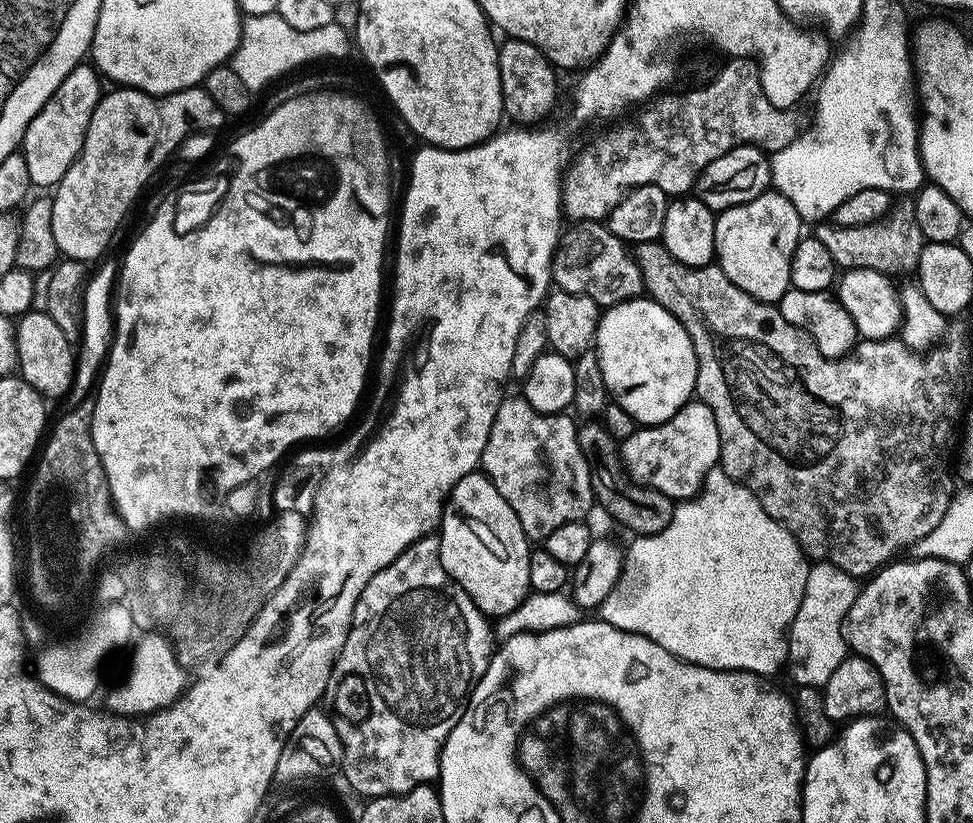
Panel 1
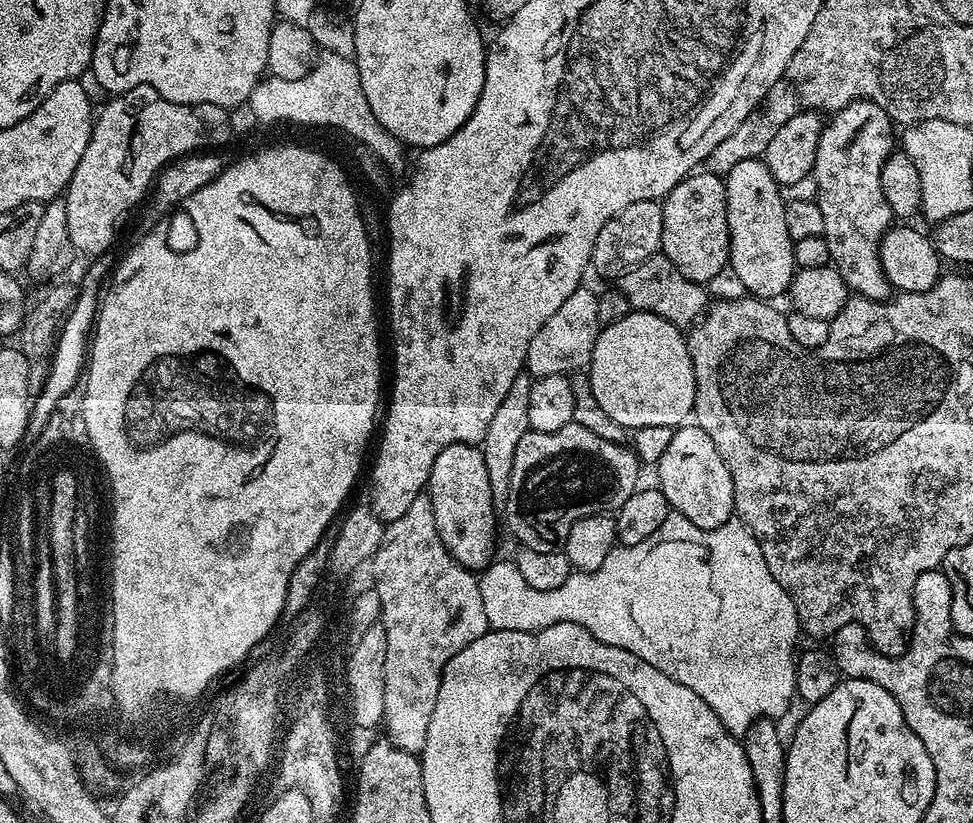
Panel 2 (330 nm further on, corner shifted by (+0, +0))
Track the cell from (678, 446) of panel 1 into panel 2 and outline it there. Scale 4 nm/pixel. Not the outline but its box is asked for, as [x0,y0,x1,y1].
[654,422,736,530]

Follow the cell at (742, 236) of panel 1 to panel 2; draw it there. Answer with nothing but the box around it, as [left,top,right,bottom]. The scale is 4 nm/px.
[724,158,798,301]

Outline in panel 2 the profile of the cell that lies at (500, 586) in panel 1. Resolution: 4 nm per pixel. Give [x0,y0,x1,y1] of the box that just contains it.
[426,444,498,569]

